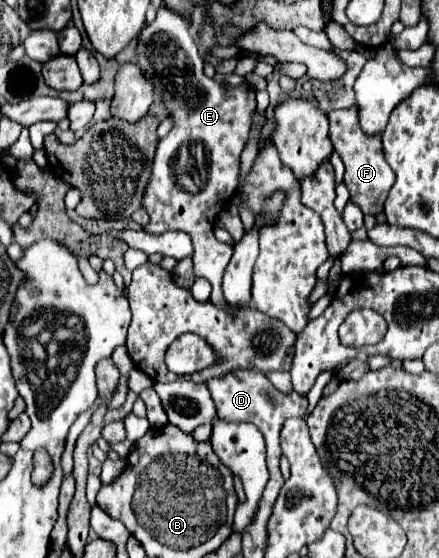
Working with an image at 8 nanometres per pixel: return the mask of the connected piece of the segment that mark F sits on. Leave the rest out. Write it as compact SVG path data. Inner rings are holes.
M339 109L329 113L329 123L331 123L331 141L335 149L339 151L343 163L345 163L345 185L351 193L351 201L361 207L363 213L377 215L383 211L385 197L391 189L391 169L383 157L381 149L381 137L369 137L361 133L359 121L357 121L357 109ZM343 115L343 117L341 117Z

